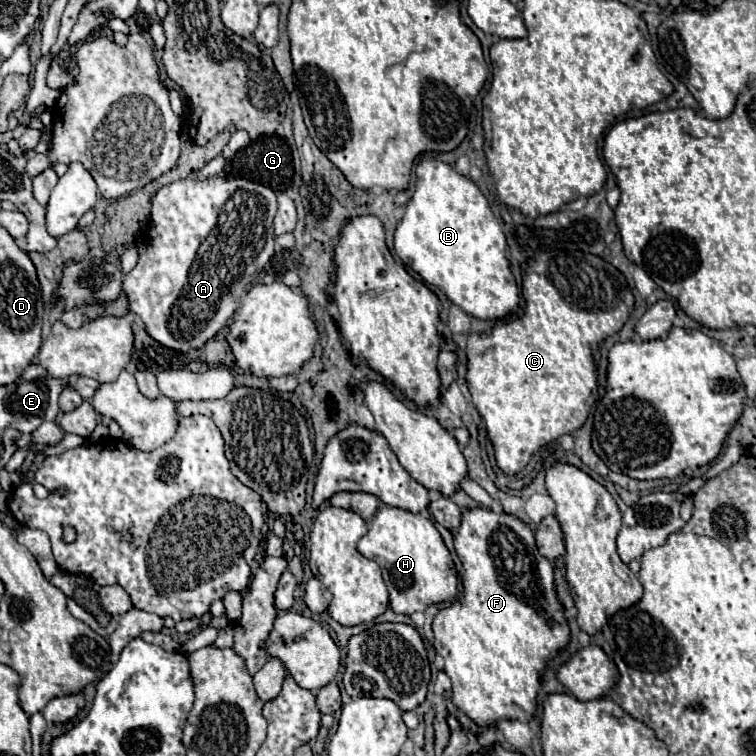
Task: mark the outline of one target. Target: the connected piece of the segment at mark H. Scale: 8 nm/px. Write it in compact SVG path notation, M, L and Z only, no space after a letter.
M380 507L372 519L368 533L358 541L358 551L378 561L390 593L390 607L394 613L412 615L424 611L428 605L452 601L458 595L458 573L454 561L434 527L432 519L420 513L410 513L398 507Z

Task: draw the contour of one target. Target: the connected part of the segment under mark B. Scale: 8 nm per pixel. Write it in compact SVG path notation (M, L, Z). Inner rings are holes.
M422 159L416 171L422 171L424 177L418 175L416 193L408 201L404 209L406 211L404 219L396 227L394 233L396 255L402 259L404 265L416 271L426 283L438 287L454 305L458 305L464 313L476 319L484 319L484 321L504 319L516 313L520 303L520 291L510 271L510 263L506 259L506 237L484 193L476 187L476 183L470 177L456 173L454 167L442 163L440 159Z

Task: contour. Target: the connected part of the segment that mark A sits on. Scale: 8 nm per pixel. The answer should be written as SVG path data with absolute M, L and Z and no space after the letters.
M228 171L208 179L180 179L164 185L154 195L150 227L136 241L138 263L122 281L128 301L132 301L130 309L142 317L150 337L166 347L188 353L194 347L202 347L226 327L238 309L242 293L274 255L272 221L276 207L276 191L272 187L248 177L234 177Z

